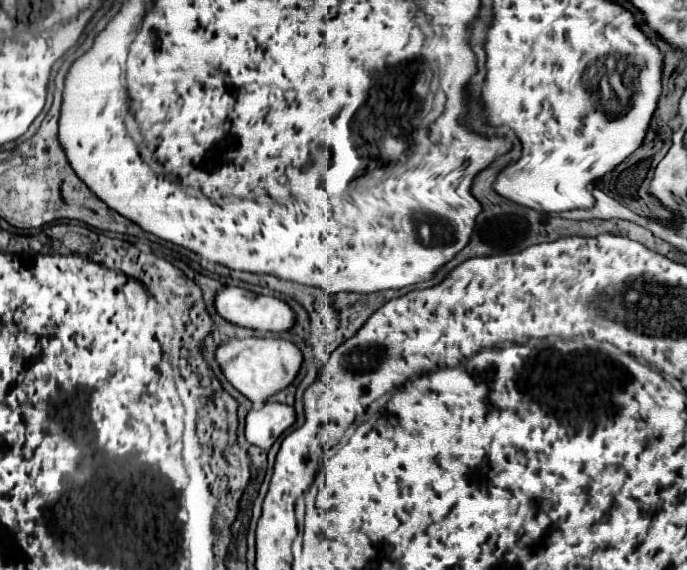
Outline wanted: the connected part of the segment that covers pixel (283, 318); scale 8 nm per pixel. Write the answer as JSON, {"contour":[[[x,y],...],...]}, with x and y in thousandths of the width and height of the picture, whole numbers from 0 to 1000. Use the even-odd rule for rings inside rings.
{"contour":[[[330,502],[313,519],[316,547],[354,575],[374,582],[421,582],[429,572],[429,547],[406,523],[377,519],[357,505]]]}

